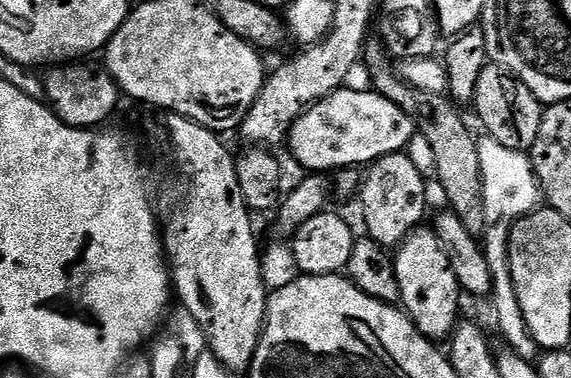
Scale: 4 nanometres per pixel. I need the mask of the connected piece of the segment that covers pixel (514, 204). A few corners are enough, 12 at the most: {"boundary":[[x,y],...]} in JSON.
{"boundary":[[479,140],[481,243],[506,347],[534,361],[513,286],[511,228],[541,204],[528,153]]}

